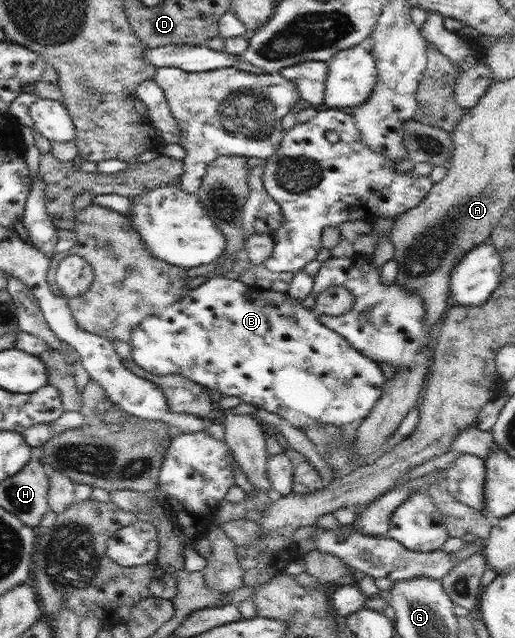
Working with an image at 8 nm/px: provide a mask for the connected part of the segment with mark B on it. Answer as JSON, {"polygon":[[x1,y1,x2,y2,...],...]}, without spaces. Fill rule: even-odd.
{"polygon":[[219,271,218,277,209,276,202,285,190,289,180,301,172,304,161,316,150,316,140,321,140,324,134,327,130,346,132,348,133,361,152,374,158,376,166,376,168,374,178,374,186,376,188,380,196,382,208,388,209,391,219,391,222,395,238,396,246,404,254,404,258,408,268,410,279,414,280,418,287,420,294,428,305,431,308,426,344,426,344,424,352,424,352,422,361,422,366,416,372,412,372,408,376,406,384,384,387,380,380,369,379,363,368,356,364,356,346,340,340,336,338,332,334,332,331,328,325,327,319,320,319,317,304,307,302,301,292,299,288,292,276,292,272,289,260,289,256,286,247,285,238,280,235,275,224,275]]}

